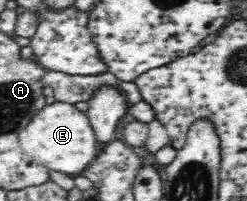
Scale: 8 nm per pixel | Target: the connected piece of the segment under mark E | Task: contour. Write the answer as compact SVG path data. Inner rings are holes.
M49 100L42 110L39 110L32 120L19 132L20 146L24 154L31 157L38 165L44 165L50 170L58 170L68 175L82 172L98 156L98 139L90 124L87 111L79 110L76 105L68 102Z

